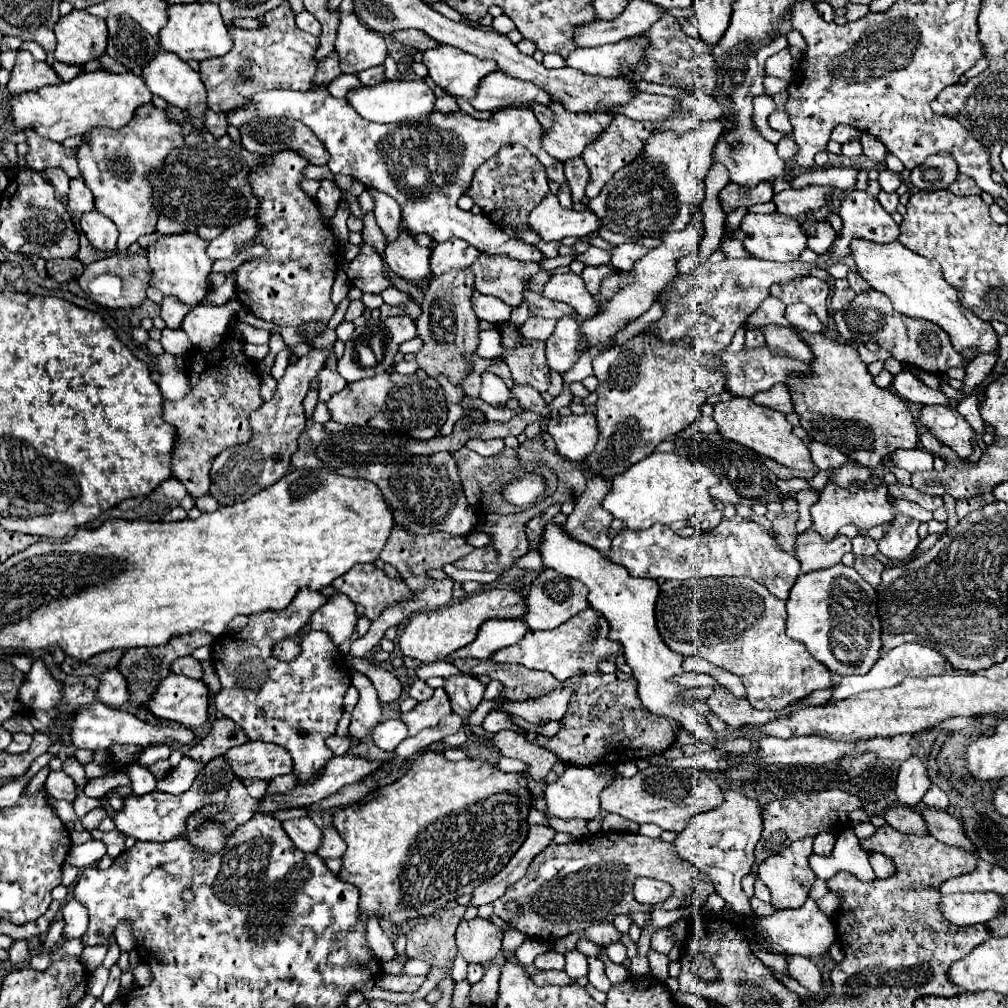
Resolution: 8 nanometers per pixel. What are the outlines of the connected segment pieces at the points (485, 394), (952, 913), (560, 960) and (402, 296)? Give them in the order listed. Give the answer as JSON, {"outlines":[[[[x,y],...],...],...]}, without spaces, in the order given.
{"outlines":[[[[483,372],[483,384],[481,384],[481,398],[492,406],[504,405],[511,396],[505,382],[495,376],[493,372]]],[[[959,892],[943,896],[939,910],[943,916],[957,926],[971,926],[979,922],[989,922],[999,914],[1003,906],[1003,896],[995,892]]],[[[547,950],[535,958],[535,968],[538,970],[562,971],[565,966],[565,956],[555,950]]],[[[395,288],[383,290],[381,296],[383,296],[383,300],[385,300],[387,304],[403,304],[403,302],[409,298],[405,292],[399,292],[399,290],[395,290]]]]}

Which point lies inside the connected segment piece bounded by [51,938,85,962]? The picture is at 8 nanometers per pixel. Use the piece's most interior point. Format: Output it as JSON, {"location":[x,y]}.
{"location":[75,946]}

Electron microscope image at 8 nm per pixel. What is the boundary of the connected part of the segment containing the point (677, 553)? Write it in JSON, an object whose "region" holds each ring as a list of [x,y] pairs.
{"region":[[[735,516],[733,520],[721,520],[719,526],[715,526],[709,532],[699,532],[691,537],[679,537],[672,529],[663,524],[655,524],[647,530],[621,530],[611,542],[611,554],[607,554],[615,564],[621,564],[629,570],[635,578],[665,578],[665,580],[686,581],[691,578],[705,578],[705,576],[749,576],[763,584],[771,594],[775,594],[781,600],[789,598],[789,590],[795,584],[797,576],[801,574],[799,562],[793,554],[783,552],[775,538],[761,530],[761,526],[753,520],[745,520],[741,516]]]}

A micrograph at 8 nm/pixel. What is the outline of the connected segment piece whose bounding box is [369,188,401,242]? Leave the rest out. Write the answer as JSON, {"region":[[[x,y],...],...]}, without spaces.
{"region":[[[369,188],[369,192],[375,198],[375,210],[373,212],[375,212],[379,228],[383,230],[385,240],[387,242],[397,240],[399,238],[399,226],[401,226],[401,208],[399,208],[399,204],[383,192],[377,192],[373,188]]]}

